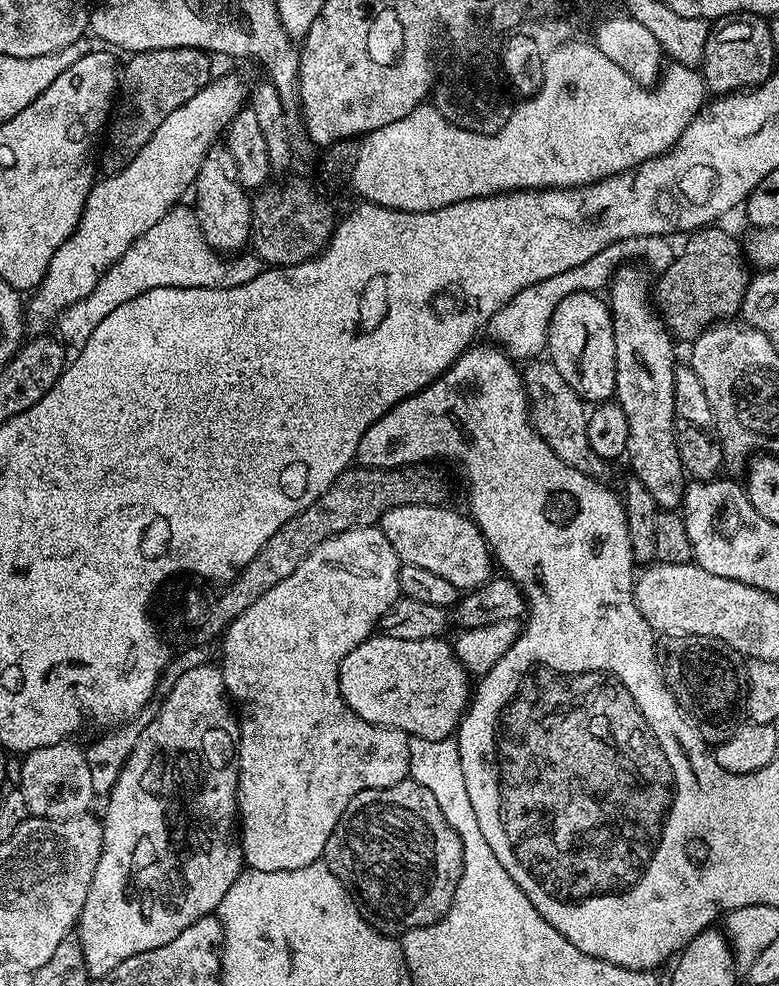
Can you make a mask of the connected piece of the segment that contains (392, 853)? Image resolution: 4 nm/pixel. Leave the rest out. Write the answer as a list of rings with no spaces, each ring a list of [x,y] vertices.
[[[414,779],[403,780],[394,786],[362,790],[346,806],[338,826],[324,847],[323,863],[346,886],[354,898],[362,918],[379,932],[403,934],[411,928],[426,928],[441,920],[450,910],[454,890],[462,878],[464,855],[458,834],[442,818],[434,794]]]

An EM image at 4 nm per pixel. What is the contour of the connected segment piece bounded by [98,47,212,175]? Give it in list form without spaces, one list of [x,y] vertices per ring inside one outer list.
[[[163,48],[133,53],[123,63],[113,109],[109,115],[104,139],[106,144],[99,167],[105,175],[124,169],[150,140],[163,119],[205,87],[211,80],[209,55],[199,48]]]

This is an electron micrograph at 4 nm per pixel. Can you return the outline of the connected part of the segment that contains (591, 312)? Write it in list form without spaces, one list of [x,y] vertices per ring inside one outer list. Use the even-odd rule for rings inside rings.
[[[574,292],[568,297],[562,298],[554,310],[552,321],[549,324],[548,343],[546,349],[547,359],[570,382],[570,386],[578,393],[580,399],[585,402],[608,402],[616,394],[616,364],[614,330],[612,329],[612,315],[609,305],[603,299],[600,300],[596,292]]]

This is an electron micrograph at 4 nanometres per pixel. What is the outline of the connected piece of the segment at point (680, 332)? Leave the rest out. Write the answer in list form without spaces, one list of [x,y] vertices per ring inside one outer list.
[[[705,226],[691,233],[670,267],[655,277],[655,309],[677,341],[697,340],[712,324],[735,317],[746,294],[750,271],[745,249],[741,241],[739,244],[730,233],[716,227],[720,226]]]

